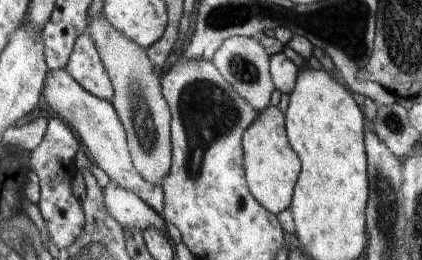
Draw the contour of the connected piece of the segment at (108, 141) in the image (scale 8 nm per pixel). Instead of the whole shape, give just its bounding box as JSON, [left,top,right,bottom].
[42,69,164,217]

